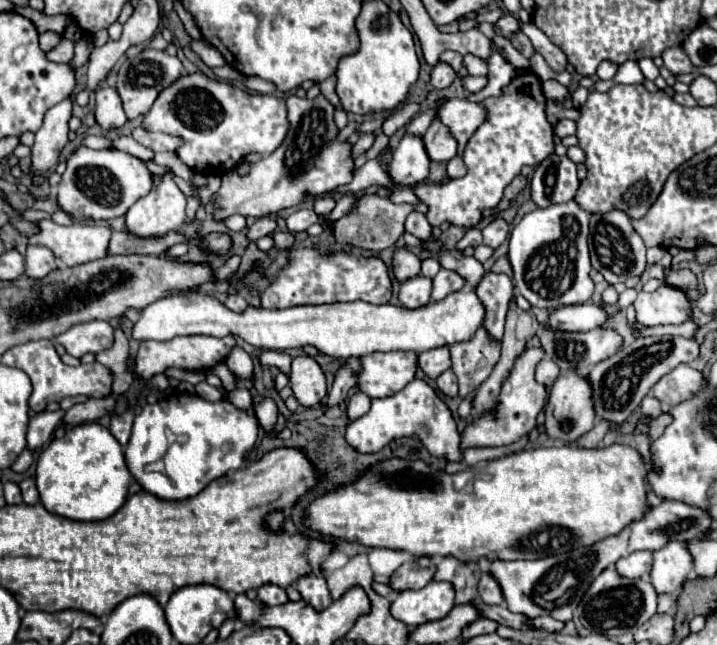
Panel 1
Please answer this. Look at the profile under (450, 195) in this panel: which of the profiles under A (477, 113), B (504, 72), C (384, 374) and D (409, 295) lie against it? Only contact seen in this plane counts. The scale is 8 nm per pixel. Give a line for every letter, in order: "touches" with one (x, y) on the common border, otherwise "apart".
A: touches (480, 126)
B: touches (501, 93)
C: apart
D: apart

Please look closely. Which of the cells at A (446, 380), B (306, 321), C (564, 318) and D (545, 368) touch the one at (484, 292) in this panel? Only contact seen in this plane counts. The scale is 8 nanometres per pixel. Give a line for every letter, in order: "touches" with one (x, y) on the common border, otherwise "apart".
A: apart
B: touches (482, 303)
C: apart
D: apart

